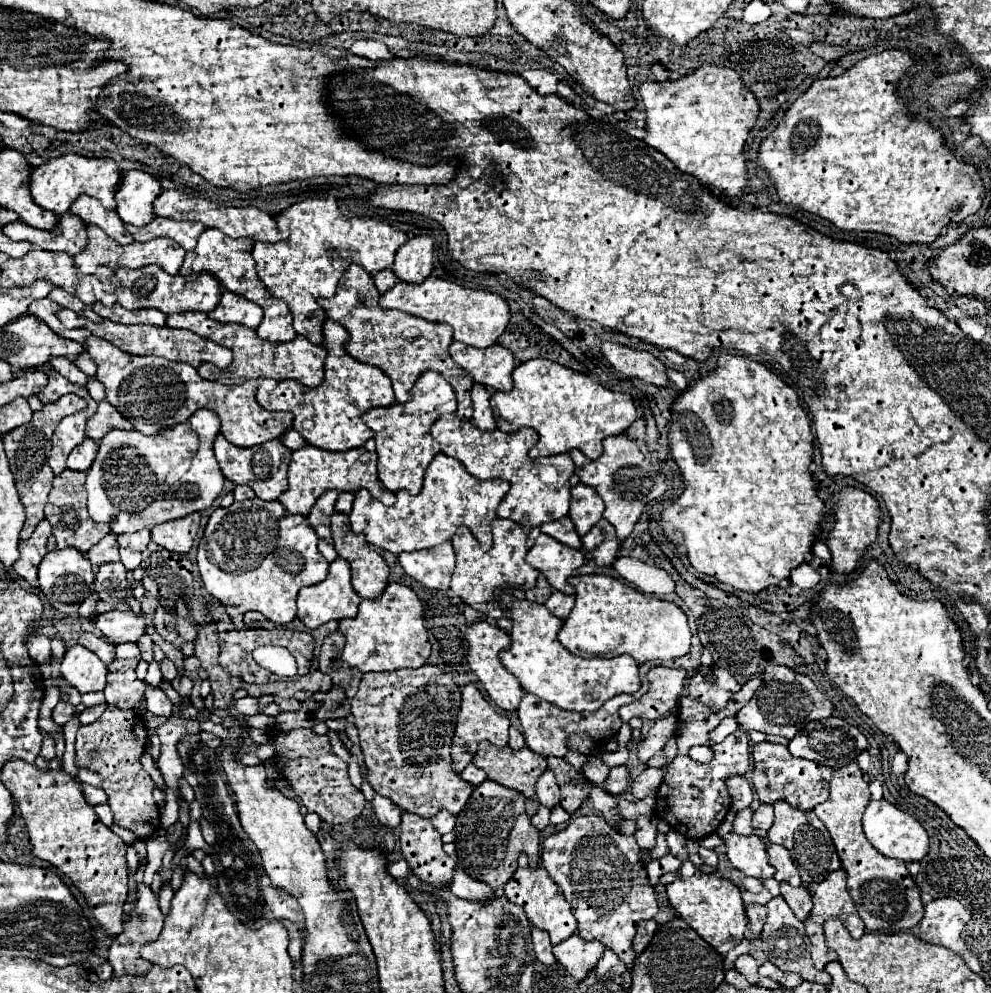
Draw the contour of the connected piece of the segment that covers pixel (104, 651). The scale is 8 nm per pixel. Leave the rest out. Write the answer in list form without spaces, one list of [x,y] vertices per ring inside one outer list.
[[[81,633],[77,643],[87,647],[89,651],[93,651],[107,667],[115,661],[115,645],[109,643],[105,637],[99,637],[95,633]]]

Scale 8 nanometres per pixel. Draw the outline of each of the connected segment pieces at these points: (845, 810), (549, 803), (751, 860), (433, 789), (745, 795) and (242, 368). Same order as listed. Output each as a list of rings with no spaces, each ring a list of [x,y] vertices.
[[[855,761],[833,771],[829,793],[829,799],[817,805],[813,811],[829,829],[829,835],[841,857],[841,865],[847,871],[847,889],[855,901],[859,917],[865,923],[865,929],[885,933],[911,931],[923,917],[919,889],[903,861],[881,857],[881,853],[877,853],[877,849],[869,845],[861,829],[861,817],[869,803],[869,787]]]
[[[549,769],[537,781],[537,797],[539,797],[541,805],[545,805],[549,809],[559,805],[559,785],[555,781],[555,775]]]
[[[729,833],[727,839],[727,857],[733,863],[735,869],[745,873],[747,877],[755,877],[759,881],[765,881],[775,875],[775,869],[767,863],[767,847],[757,835],[741,837],[735,833]]]
[[[429,663],[417,669],[397,669],[363,675],[359,691],[351,701],[351,713],[359,729],[359,741],[369,771],[369,783],[375,793],[391,799],[403,811],[411,811],[429,819],[441,809],[447,809],[451,815],[457,815],[465,807],[467,799],[473,793],[473,785],[451,771],[449,755],[459,705],[461,691],[453,683],[451,675]]]
[[[735,777],[735,779],[727,781],[727,787],[729,787],[731,799],[733,799],[733,807],[731,807],[733,813],[751,805],[753,791],[751,791],[751,783],[747,781],[747,777]]]
[[[175,313],[167,317],[167,325],[169,327],[181,327],[181,329],[189,329],[201,337],[207,337],[219,345],[225,345],[229,349],[233,349],[233,363],[225,369],[225,373],[221,373],[221,369],[217,369],[215,365],[203,365],[199,367],[199,375],[203,375],[205,379],[211,381],[221,381],[227,385],[239,385],[247,379],[257,379],[257,377],[271,377],[277,381],[285,381],[285,379],[293,379],[305,387],[317,387],[323,381],[325,375],[325,357],[327,357],[327,349],[321,345],[313,345],[309,339],[297,335],[293,341],[287,343],[267,343],[261,337],[257,337],[257,333],[249,327],[237,325],[237,323],[217,323],[213,319],[209,319],[205,313]]]

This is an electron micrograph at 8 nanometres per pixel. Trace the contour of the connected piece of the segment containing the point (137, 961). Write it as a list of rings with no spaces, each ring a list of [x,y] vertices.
[[[139,885],[139,901],[137,901],[135,911],[131,913],[131,921],[127,921],[123,925],[123,933],[119,933],[115,937],[115,941],[113,941],[113,945],[109,949],[107,961],[109,961],[109,965],[115,971],[113,975],[115,977],[123,977],[123,975],[145,975],[153,967],[153,963],[141,959],[139,951],[141,951],[143,945],[155,941],[155,937],[159,937],[161,929],[163,929],[163,913],[159,909],[159,901],[157,901],[155,893],[149,887]]]

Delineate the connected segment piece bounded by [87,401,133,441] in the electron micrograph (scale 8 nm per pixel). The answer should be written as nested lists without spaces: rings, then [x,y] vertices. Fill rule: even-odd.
[[[101,401],[97,413],[91,417],[91,421],[87,421],[87,437],[101,441],[113,429],[133,429],[133,425],[121,413],[117,413],[111,403]]]

